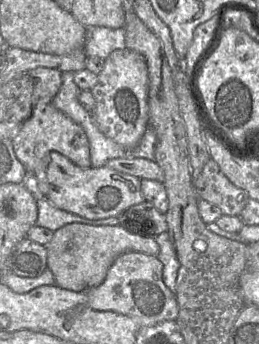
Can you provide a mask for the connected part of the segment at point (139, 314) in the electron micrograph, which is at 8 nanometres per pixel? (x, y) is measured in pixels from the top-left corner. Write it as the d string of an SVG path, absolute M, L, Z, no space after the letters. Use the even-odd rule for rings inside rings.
M125 252L119 255L110 266L104 281L88 290L83 290L88 297L89 306L97 311L113 311L134 318L141 327L152 326L164 321L176 320L178 303L174 294L163 282L163 264L156 257L141 252Z

